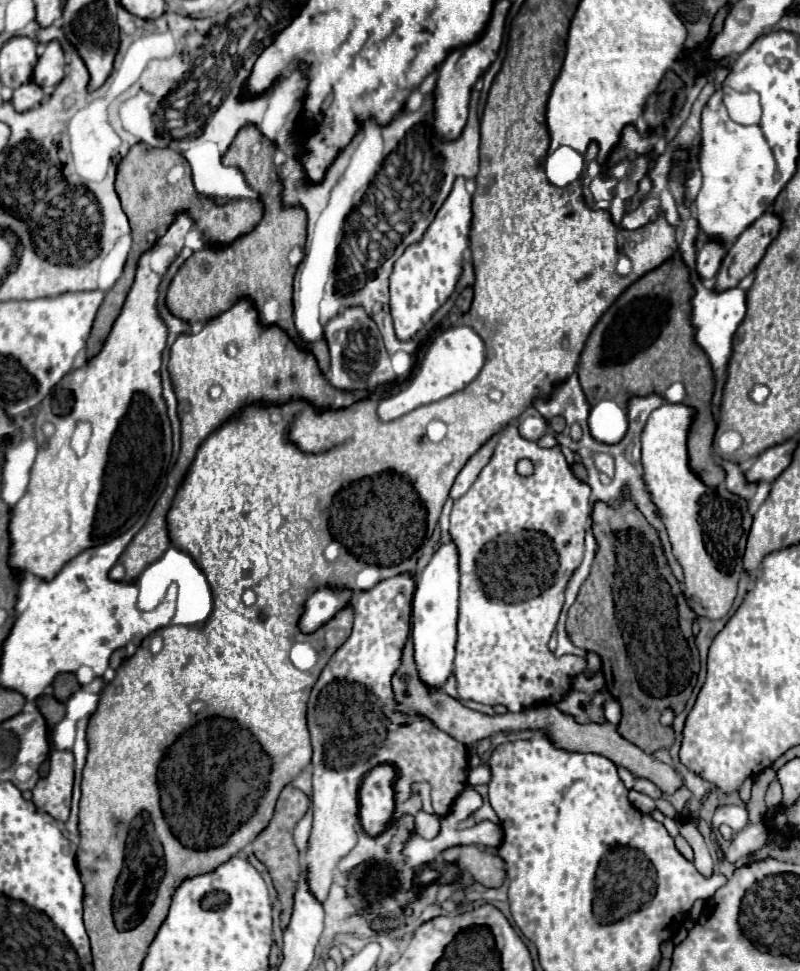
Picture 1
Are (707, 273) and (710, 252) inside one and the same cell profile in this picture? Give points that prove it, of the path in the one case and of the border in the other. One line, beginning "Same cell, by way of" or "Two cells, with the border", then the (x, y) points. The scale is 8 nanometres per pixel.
Same cell, by way of (712, 266)

